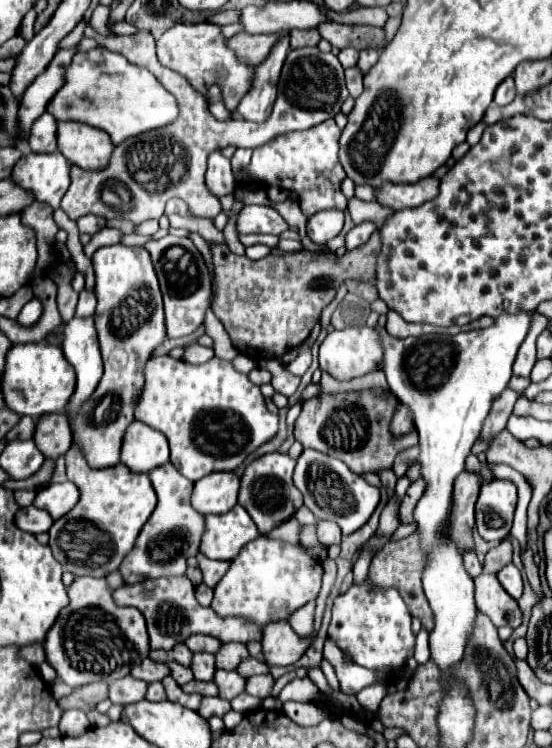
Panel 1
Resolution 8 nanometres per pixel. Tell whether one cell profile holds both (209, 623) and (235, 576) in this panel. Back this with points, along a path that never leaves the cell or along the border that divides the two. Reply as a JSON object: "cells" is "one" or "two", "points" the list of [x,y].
{"cells":"two","points":[[210,607],[216,612],[216,615],[219,615],[219,618],[228,618],[231,616],[233,618],[244,618],[245,622],[253,623],[253,626]]}

